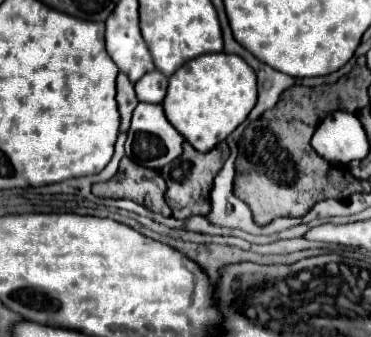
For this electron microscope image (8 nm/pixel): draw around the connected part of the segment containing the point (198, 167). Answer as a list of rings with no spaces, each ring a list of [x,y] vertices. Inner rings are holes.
[[[227,142],[217,144],[213,150],[201,154],[197,152],[191,144],[183,144],[183,154],[179,158],[175,158],[171,164],[161,168],[161,174],[167,182],[167,192],[165,192],[165,200],[169,204],[169,208],[173,210],[173,218],[185,220],[189,216],[195,214],[207,214],[209,212],[209,190],[213,186],[213,178],[217,176],[217,172],[223,168],[225,160],[229,158],[229,146]],[[203,198],[203,202],[201,202]]]

